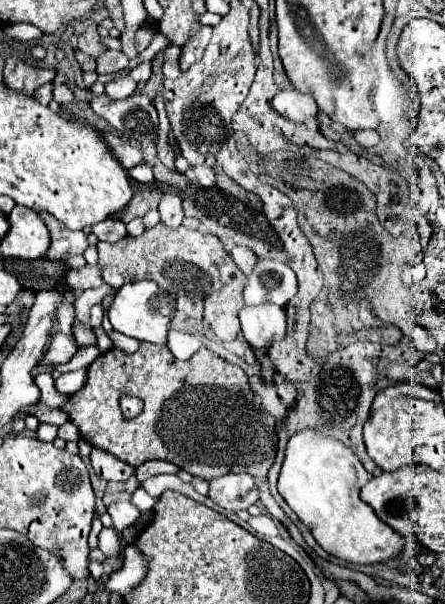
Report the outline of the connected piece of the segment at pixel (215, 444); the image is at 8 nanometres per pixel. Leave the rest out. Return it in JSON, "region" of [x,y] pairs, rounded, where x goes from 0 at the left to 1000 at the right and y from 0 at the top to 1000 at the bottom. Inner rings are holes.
{"region":[[[319,568],[315,581],[292,588],[265,578],[247,578],[229,584],[220,594],[211,594],[211,601],[198,608],[193,637],[157,657],[157,664],[139,674],[139,680],[157,687],[162,700],[171,700],[171,707],[184,717],[184,727],[193,727],[207,740],[261,753],[265,760],[274,760],[297,773],[310,773],[337,760],[364,760],[396,767],[400,773],[413,773],[427,786],[440,786],[463,796],[508,783],[562,783],[575,793],[584,826],[598,836],[602,849],[616,859],[634,863],[643,876],[656,876],[652,859],[625,839],[625,833],[602,813],[602,776],[616,767],[625,733],[616,714],[616,690],[607,690],[593,677],[580,677],[571,651],[557,637],[557,624],[544,614],[544,608],[503,598],[476,581],[449,578],[422,598],[400,598],[373,571]],[[274,654],[315,657],[324,667],[319,684],[297,694],[283,694],[265,671]]]}

